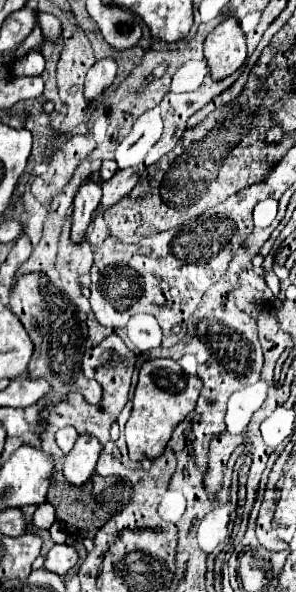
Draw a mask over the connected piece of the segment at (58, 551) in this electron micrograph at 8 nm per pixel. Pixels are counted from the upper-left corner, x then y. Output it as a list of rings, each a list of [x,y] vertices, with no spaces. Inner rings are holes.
[[[53,545],[45,557],[45,569],[57,575],[65,575],[77,563],[77,551],[71,545]]]

